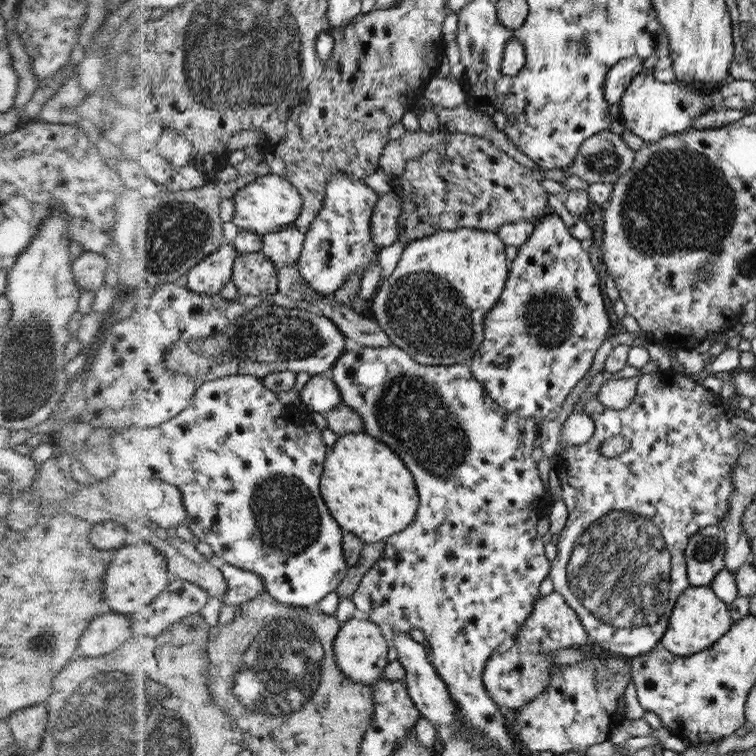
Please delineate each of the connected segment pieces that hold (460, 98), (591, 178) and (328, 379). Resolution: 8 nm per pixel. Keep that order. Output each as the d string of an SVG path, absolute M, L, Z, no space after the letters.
M438 74L429 78L423 88L423 96L440 109L456 108L467 100L466 90L459 81L440 78Z
M606 129L583 142L582 151L579 153L578 160L570 167L570 172L580 176L589 184L613 184L632 166L634 157L634 151L624 143L621 135Z
M328 374L311 377L300 394L313 411L323 414L345 402L339 383Z

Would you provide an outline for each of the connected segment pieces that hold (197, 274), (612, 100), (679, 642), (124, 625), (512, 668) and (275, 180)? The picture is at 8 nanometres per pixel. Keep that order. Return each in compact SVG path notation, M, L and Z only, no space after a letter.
M229 242L199 263L186 277L186 284L198 294L222 293L233 281L240 255L234 242Z
M638 57L625 58L616 62L608 72L607 80L603 86L603 94L606 94L607 102L611 106L619 102L634 76L646 69L642 67L642 61L644 59Z
M710 586L688 587L676 601L670 616L670 624L659 644L672 654L690 656L710 649L734 624L727 603Z
M108 611L90 622L78 643L78 653L87 657L112 655L134 636L131 619L127 615Z
M557 592L547 596L539 596L535 608L528 616L521 632L516 634L502 649L491 654L485 670L485 684L492 700L498 708L520 711L528 703L532 703L539 694L550 687L552 667L555 665L553 652L563 648L582 648L586 642L586 630L565 598Z
M270 173L258 176L255 181L248 185L239 184L237 194L234 196L236 202L236 217L233 221L239 230L251 231L264 236L287 229L299 221L304 211L304 198L299 187L287 176Z

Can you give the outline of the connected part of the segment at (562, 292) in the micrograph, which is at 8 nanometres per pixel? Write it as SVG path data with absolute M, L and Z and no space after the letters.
M548 212L544 219L536 224L536 228L534 228L528 241L524 241L524 244L518 248L518 256L512 262L511 275L507 280L507 288L503 289L503 294L495 305L496 310L492 310L492 314L488 314L488 322L484 322L483 325L483 342L468 362L468 365L472 365L472 374L476 374L476 378L480 378L480 382L484 382L484 386L488 386L487 393L492 394L492 398L496 398L496 402L500 402L500 406L508 405L508 412L520 414L520 418L536 420L550 417L566 400L575 384L578 384L578 381L589 371L596 351L606 340L608 330L610 330L610 318L608 318L608 312L604 306L604 296L600 290L600 278L598 278L596 270L592 268L586 250L580 246L580 242L574 236L570 236L566 224L560 220L560 216L556 212Z

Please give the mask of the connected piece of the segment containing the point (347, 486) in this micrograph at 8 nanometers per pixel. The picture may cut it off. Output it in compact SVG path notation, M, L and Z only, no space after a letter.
M367 431L341 437L325 462L323 495L336 520L365 543L377 543L407 528L419 507L410 468L380 439Z

